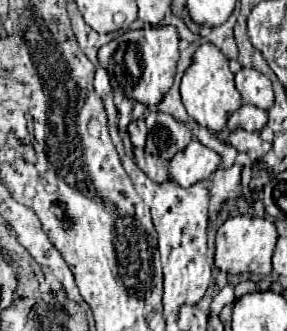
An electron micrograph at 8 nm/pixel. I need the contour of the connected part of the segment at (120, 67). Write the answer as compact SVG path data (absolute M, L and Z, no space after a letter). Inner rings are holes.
M145 27L139 31L127 31L113 39L97 53L99 63L107 69L109 77L123 89L125 97L135 99L147 107L155 107L163 101L165 93L173 85L175 67L179 61L179 33L175 27Z

